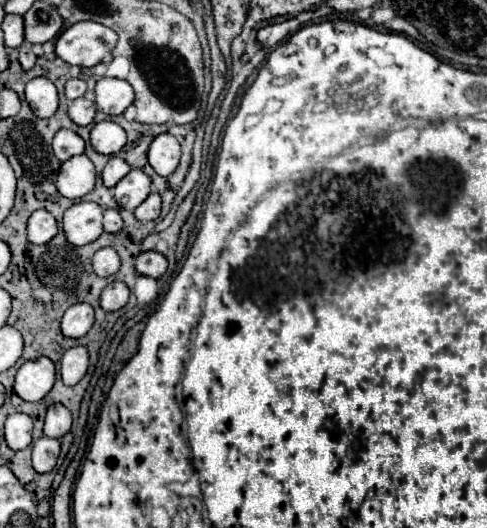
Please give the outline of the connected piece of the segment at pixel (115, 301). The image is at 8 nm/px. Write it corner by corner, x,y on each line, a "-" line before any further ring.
111,282
105,286
103,294
101,294
101,308
105,312
113,312
113,310
119,310
127,304
129,300
129,288
125,282

